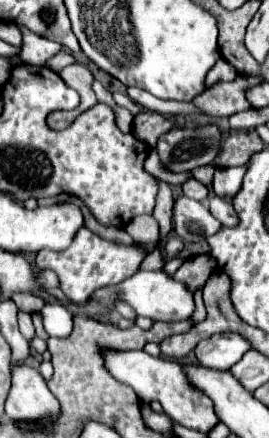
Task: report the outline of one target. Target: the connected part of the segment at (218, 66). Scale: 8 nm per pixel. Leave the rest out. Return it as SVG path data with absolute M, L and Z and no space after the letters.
M220 58L214 66L212 66L212 72L208 72L208 78L204 82L206 88L218 84L218 82L224 82L224 80L234 80L236 78L236 68L230 66L230 62L224 62L224 58Z

